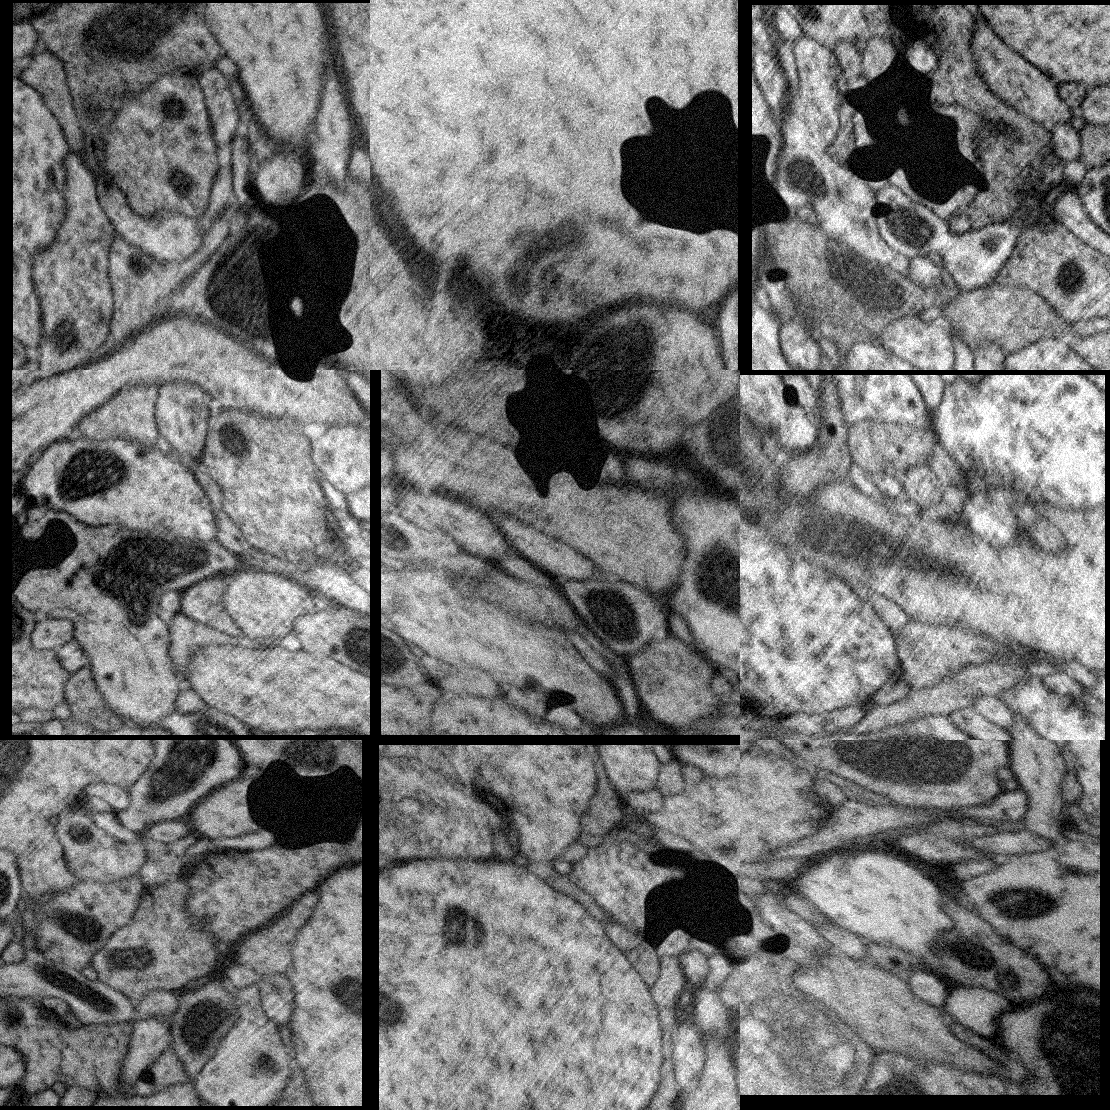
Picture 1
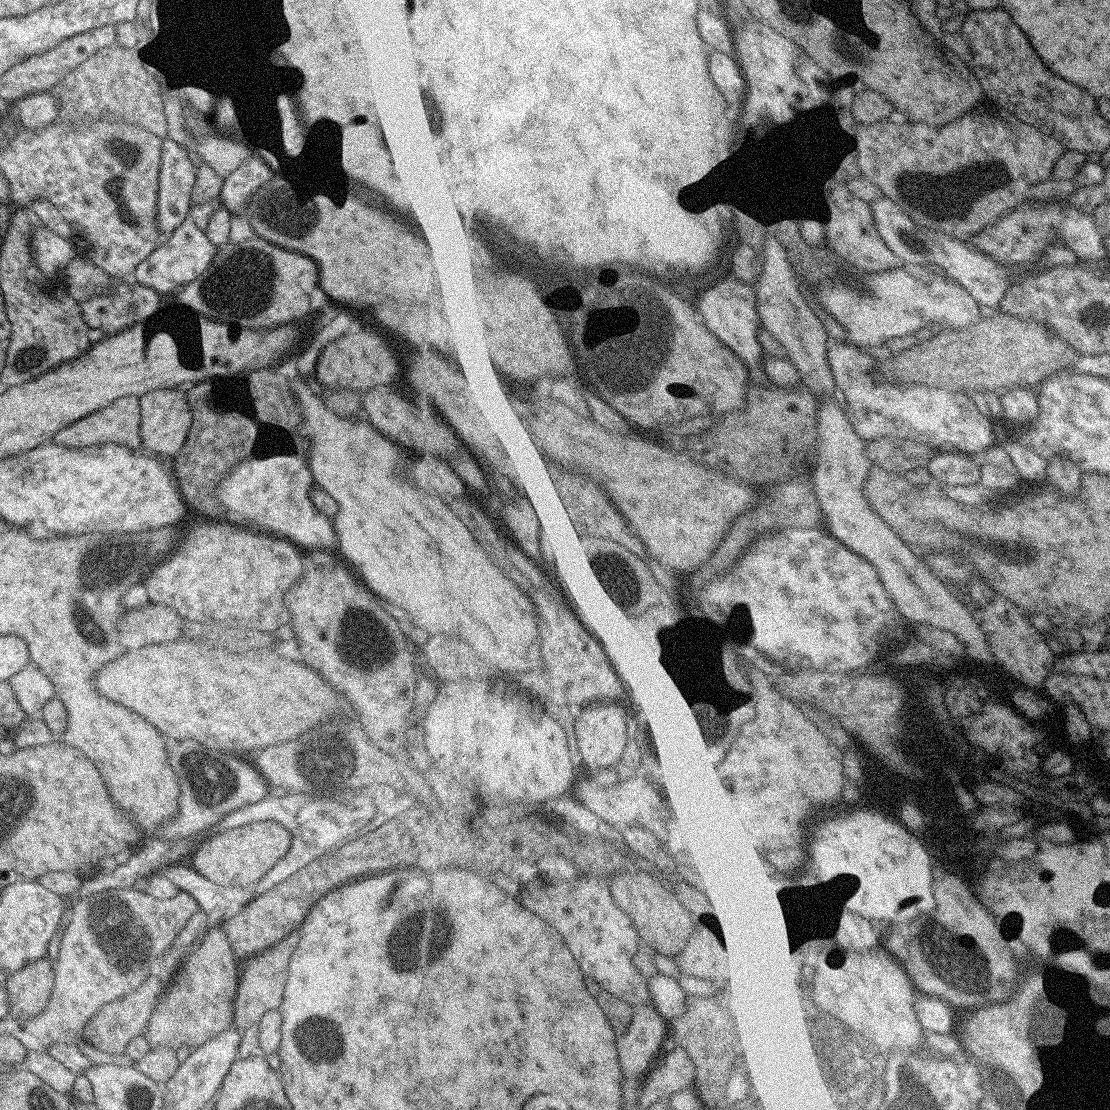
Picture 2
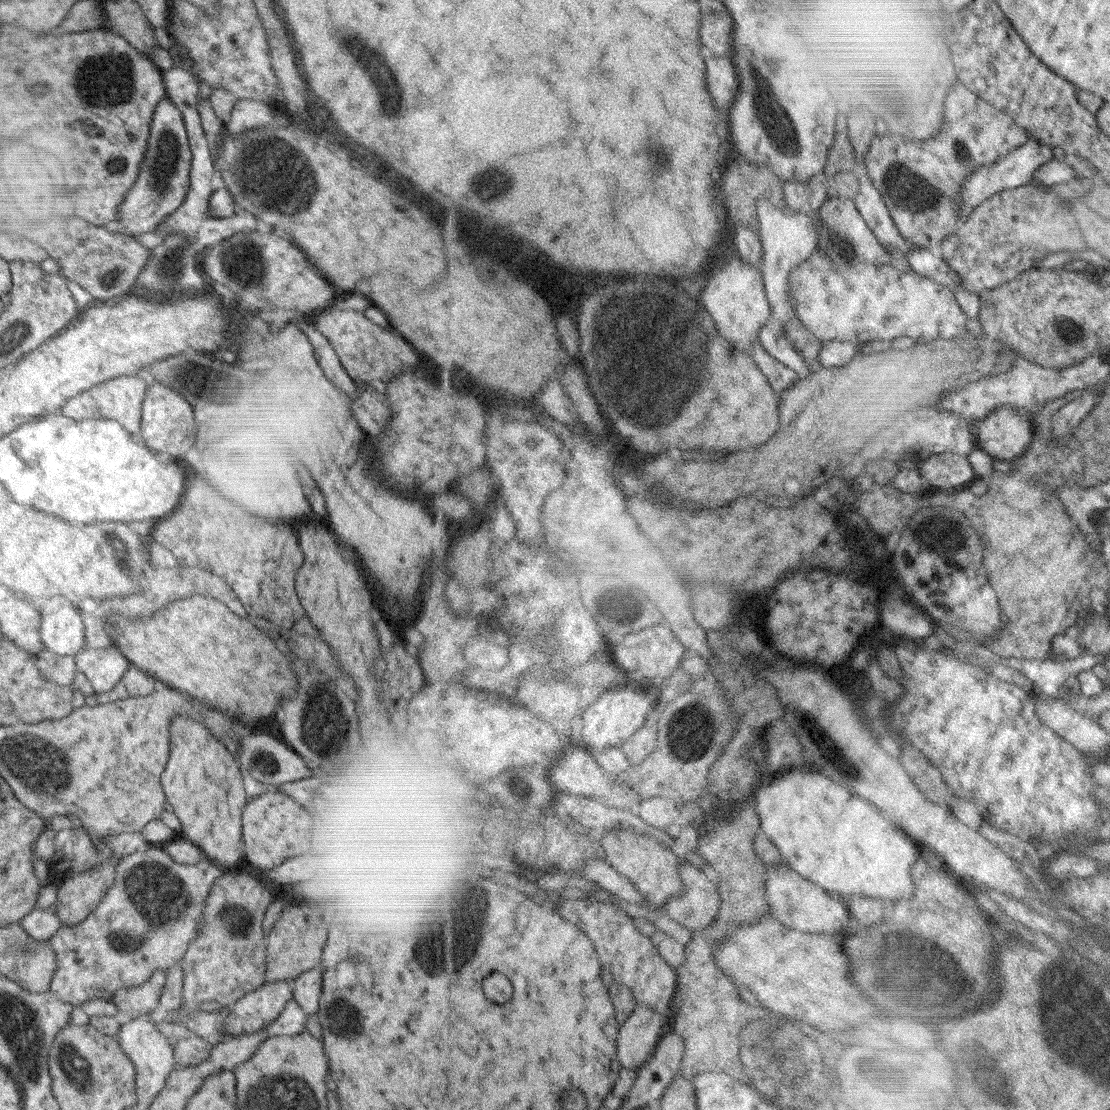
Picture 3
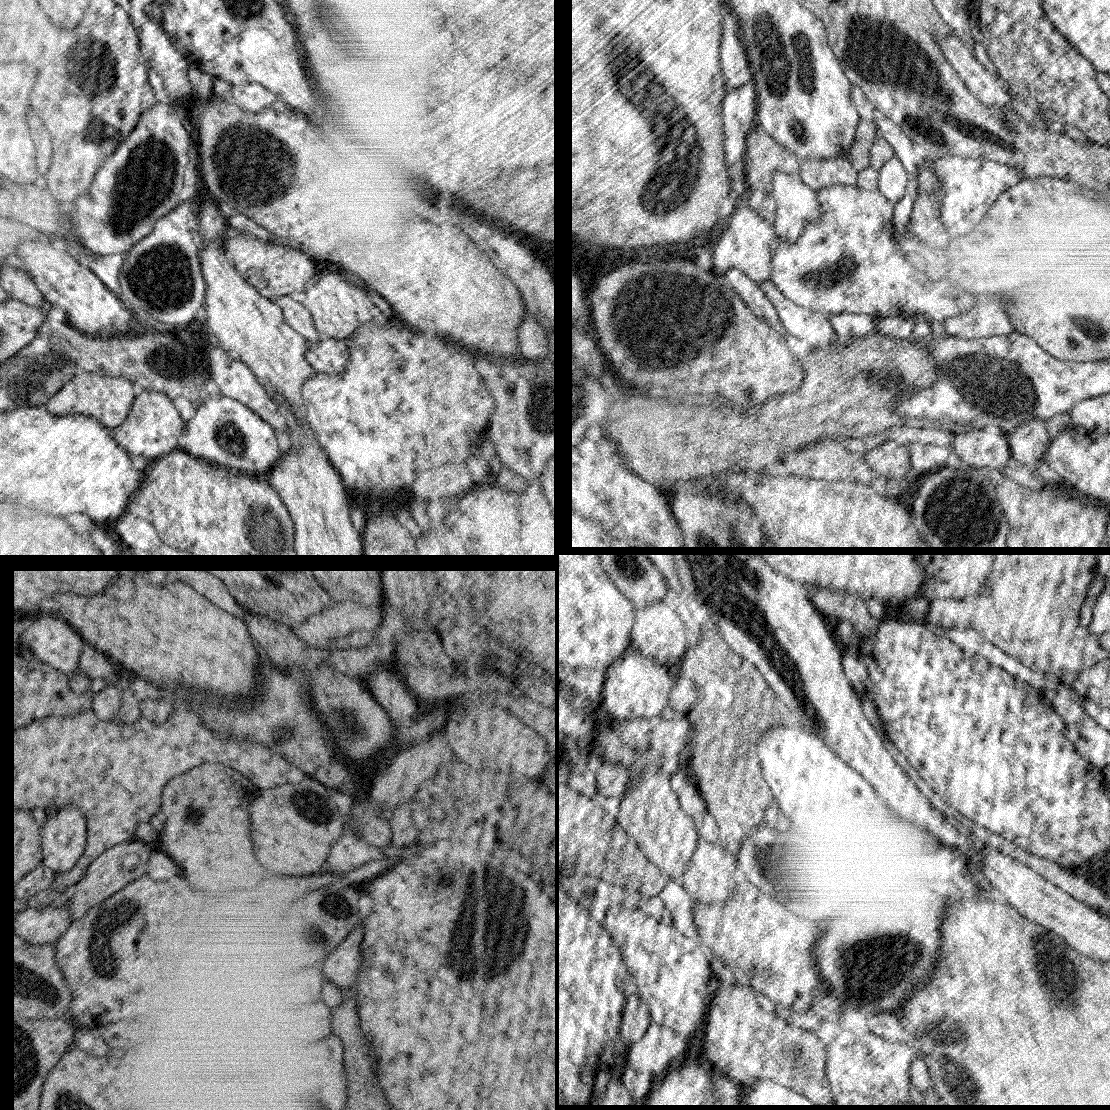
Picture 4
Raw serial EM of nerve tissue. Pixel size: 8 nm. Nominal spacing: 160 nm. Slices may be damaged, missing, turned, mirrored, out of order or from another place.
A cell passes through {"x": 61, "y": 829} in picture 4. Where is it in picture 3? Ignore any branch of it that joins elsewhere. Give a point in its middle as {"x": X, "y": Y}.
{"x": 74, "y": 853}

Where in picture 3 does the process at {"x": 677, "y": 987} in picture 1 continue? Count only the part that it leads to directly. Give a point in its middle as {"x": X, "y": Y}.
{"x": 641, "y": 1037}

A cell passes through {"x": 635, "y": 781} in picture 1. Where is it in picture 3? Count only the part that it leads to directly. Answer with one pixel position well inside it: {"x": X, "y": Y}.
{"x": 614, "y": 718}

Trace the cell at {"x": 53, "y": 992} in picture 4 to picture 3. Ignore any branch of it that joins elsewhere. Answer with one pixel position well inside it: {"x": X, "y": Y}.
{"x": 7, "y": 950}

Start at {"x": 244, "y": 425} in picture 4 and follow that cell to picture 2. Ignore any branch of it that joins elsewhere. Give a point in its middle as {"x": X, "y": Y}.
{"x": 273, "y": 484}

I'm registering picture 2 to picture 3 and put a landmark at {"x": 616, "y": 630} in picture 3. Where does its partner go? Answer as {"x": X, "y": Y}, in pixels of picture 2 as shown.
{"x": 621, "y": 602}

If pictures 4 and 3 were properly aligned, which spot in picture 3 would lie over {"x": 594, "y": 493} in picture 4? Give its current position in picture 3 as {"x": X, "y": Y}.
{"x": 586, "y": 529}

